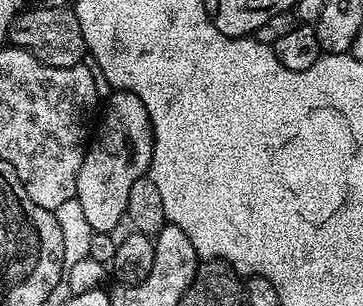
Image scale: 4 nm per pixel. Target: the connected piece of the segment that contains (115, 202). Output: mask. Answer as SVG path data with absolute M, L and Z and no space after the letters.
M112 91L106 97L107 109L103 112L103 121L93 132L93 139L88 143L87 153L83 155L81 170L77 174L77 190L75 199L81 202L81 211L89 221L92 233L114 233L114 228L124 223L129 202L129 190L137 178L148 175L153 154L153 134L151 133L151 119L137 94L132 92Z

